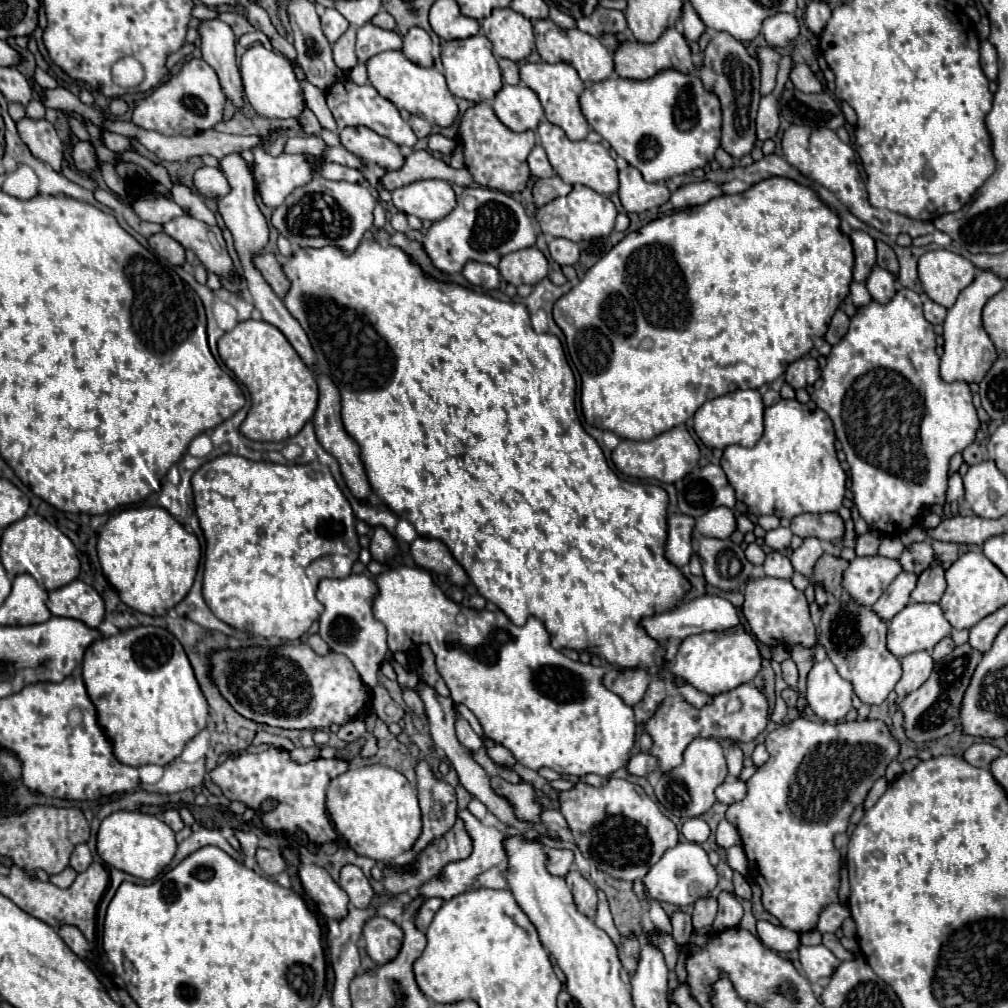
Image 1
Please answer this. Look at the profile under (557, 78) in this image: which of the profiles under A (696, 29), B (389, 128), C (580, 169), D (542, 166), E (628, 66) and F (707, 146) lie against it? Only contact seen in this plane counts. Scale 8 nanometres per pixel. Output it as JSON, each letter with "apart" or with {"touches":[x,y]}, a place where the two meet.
{"A":"apart","B":"apart","C":{"touches":[564,131]},"D":"apart","E":"apart","F":{"touches":[580,107]}}

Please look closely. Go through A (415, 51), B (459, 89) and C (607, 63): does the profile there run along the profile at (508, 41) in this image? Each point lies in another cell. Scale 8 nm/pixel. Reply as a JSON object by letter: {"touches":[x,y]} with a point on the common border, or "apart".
{"A":"apart","B":{"touches":[485,36]},"C":{"touches":[534,34]}}

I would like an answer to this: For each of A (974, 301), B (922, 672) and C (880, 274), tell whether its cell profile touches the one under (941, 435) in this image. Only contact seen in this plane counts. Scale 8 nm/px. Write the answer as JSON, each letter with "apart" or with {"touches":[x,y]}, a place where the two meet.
{"A":{"touches":[954,381]},"B":"apart","C":{"touches":[888,301]}}

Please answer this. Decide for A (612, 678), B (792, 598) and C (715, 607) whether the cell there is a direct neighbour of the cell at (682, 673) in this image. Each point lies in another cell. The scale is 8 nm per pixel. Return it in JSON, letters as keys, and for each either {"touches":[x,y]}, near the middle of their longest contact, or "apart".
{"A":"apart","B":{"touches":[753,636]},"C":{"touches":[710,631]}}

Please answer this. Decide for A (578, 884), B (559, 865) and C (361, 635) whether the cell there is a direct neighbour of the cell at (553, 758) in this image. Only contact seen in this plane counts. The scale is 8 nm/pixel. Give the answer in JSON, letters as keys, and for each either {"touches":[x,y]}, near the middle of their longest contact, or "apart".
{"A":"apart","B":"apart","C":{"touches":[378,619]}}

